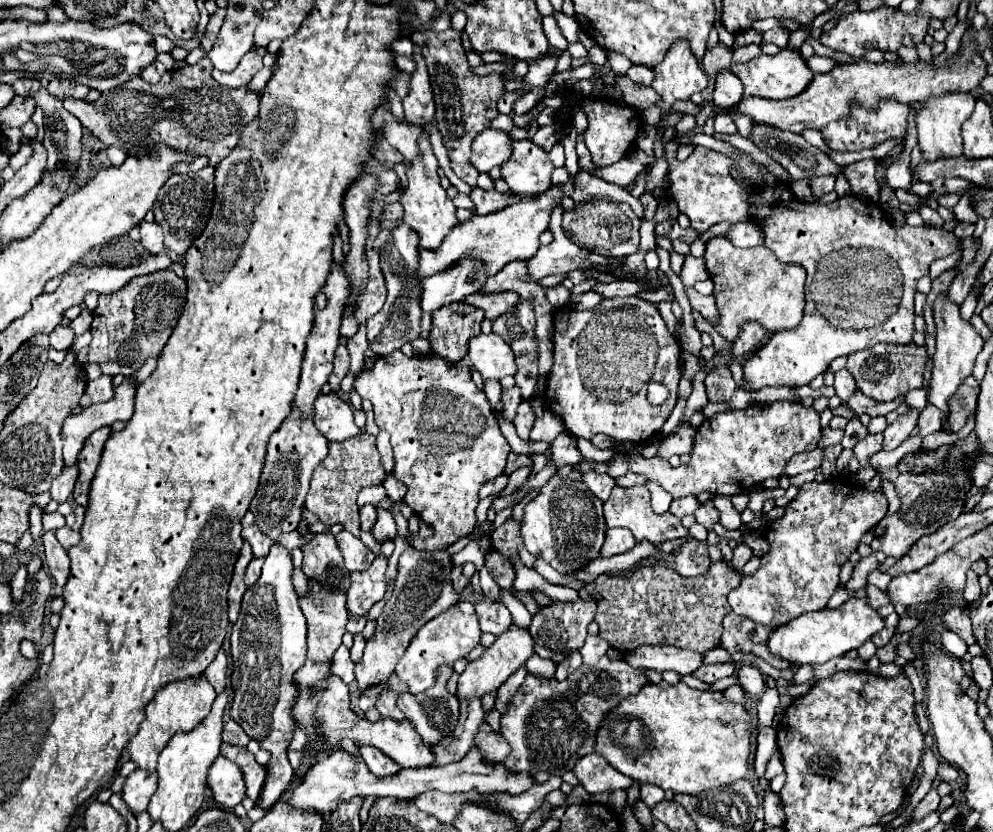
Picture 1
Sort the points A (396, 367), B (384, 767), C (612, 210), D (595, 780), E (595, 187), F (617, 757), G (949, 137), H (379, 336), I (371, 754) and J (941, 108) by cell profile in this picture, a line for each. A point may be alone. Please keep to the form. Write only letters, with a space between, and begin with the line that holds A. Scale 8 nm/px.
A
B I
C
D
E
F
G J
H

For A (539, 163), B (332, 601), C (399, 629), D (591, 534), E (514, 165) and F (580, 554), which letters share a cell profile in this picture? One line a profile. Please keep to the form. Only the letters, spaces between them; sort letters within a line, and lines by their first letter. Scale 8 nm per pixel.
A E
B
C
D F

